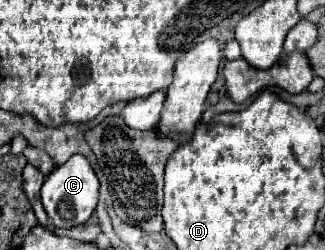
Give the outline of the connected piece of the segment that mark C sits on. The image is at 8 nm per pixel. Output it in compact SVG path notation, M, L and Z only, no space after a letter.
M73 155L65 165L57 167L41 187L43 207L55 227L83 225L95 211L99 197L99 179L83 155Z

